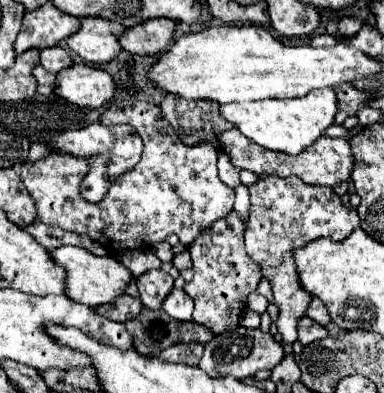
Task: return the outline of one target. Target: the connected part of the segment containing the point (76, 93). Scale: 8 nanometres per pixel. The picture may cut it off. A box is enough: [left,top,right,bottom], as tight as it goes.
[54,63,116,109]

